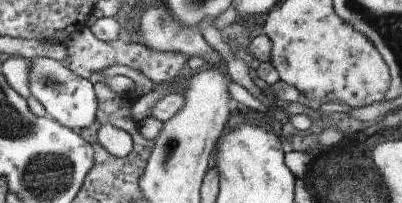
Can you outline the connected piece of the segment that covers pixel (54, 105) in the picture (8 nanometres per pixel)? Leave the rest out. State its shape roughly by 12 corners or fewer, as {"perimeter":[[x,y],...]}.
{"perimeter":[[35,57],[30,94],[71,130],[96,121],[89,79]]}

